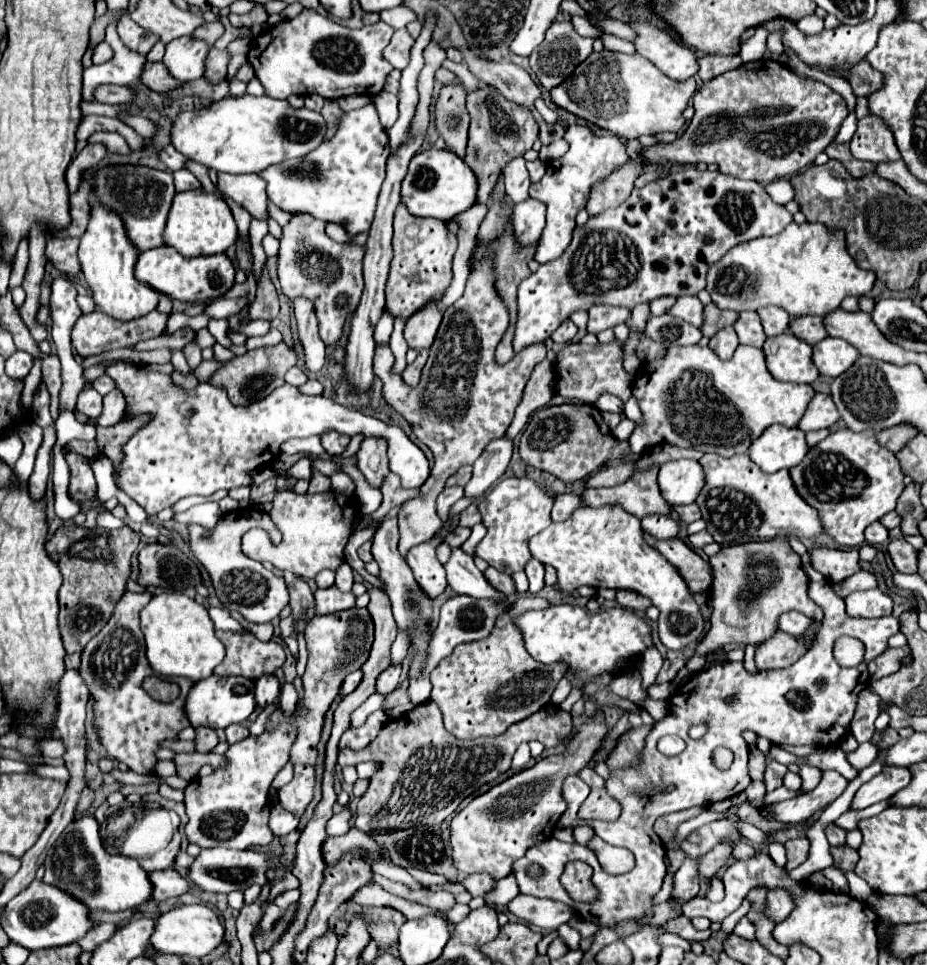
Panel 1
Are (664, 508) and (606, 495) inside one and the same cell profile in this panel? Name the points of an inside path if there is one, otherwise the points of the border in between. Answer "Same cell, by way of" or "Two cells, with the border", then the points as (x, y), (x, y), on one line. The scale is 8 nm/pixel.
Same cell, by way of (654, 499)

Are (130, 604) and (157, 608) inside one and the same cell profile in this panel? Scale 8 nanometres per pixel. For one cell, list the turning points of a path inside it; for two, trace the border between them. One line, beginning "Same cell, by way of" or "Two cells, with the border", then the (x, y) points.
Two cells, with the border (154, 595), (140, 613), (140, 627), (144, 634), (146, 657), (153, 669), (154, 675)

